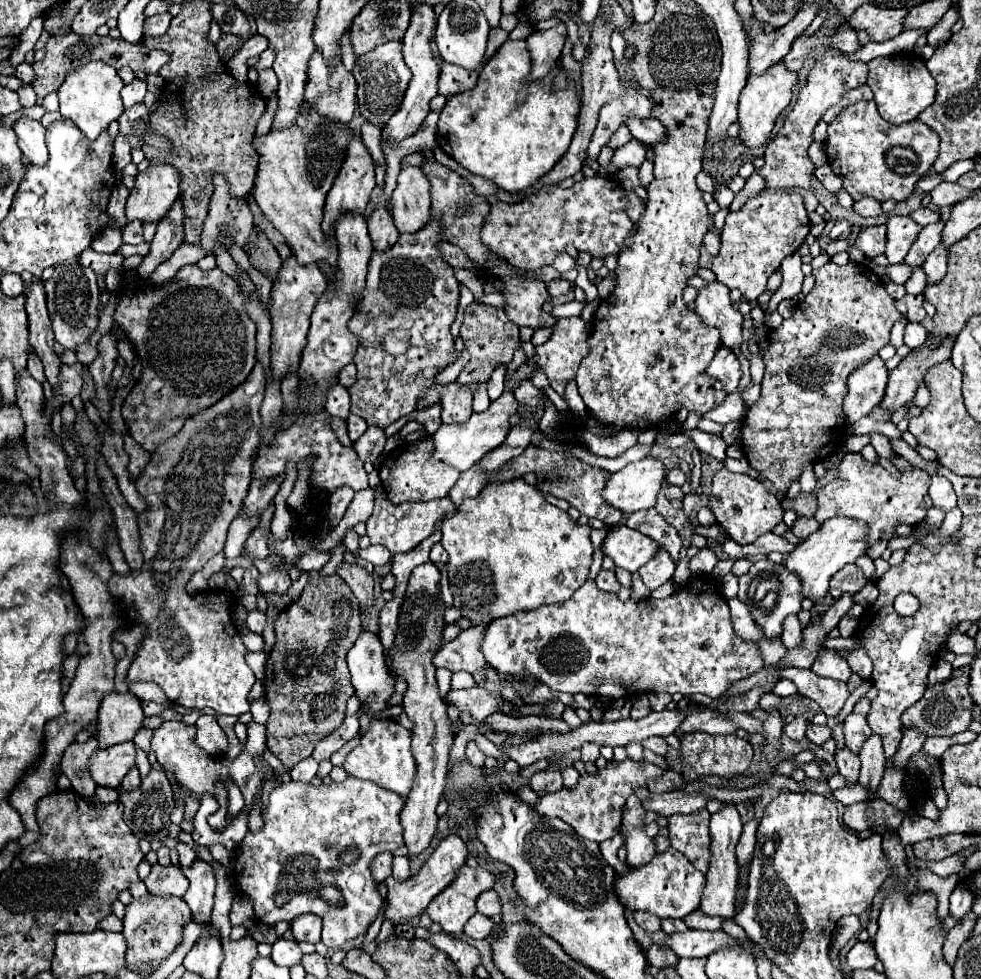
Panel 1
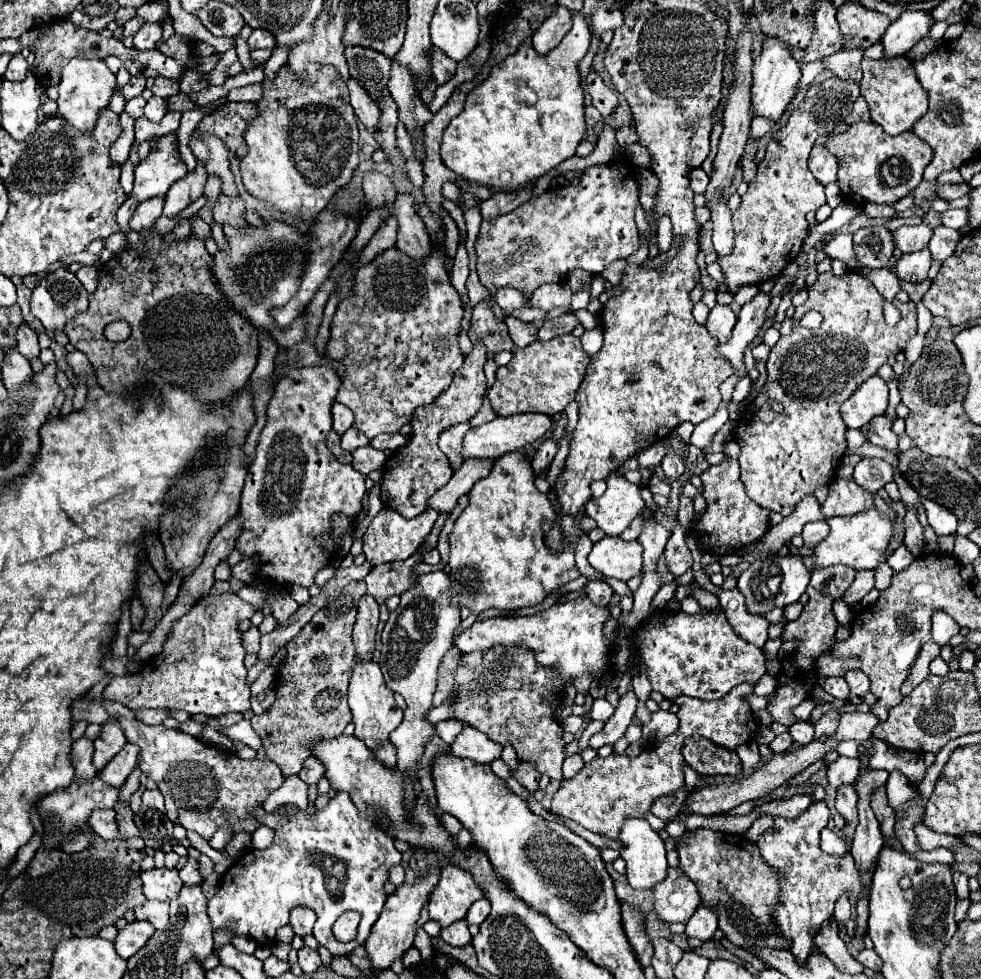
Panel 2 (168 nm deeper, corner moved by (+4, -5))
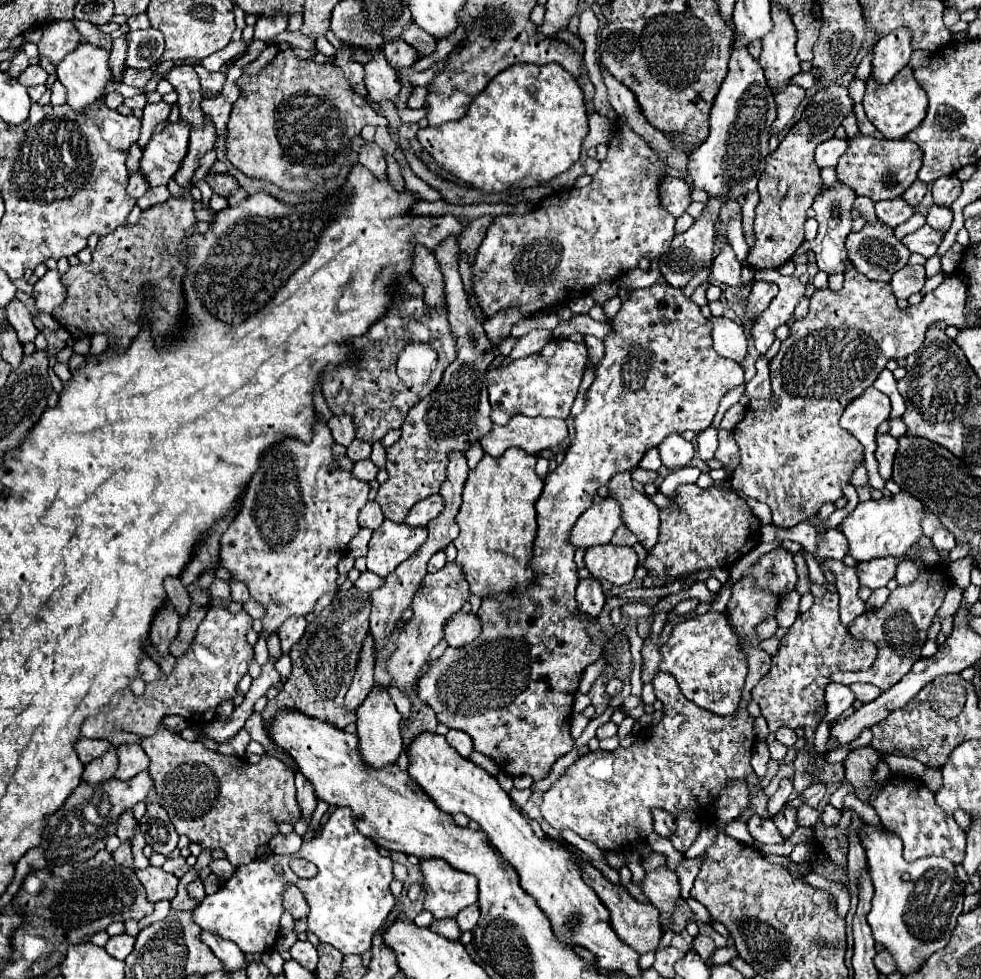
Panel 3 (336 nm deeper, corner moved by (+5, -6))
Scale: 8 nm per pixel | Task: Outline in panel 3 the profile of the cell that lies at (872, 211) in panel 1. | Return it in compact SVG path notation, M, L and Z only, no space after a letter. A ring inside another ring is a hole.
M895 198L895 200L877 202L875 204L875 214L877 214L879 222L895 228L895 226L903 224L907 218L911 218L913 208L909 204L905 204L901 198Z

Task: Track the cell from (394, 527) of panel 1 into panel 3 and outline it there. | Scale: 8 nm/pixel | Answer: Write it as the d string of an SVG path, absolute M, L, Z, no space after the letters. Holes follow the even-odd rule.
M383 520L383 524L373 530L367 552L367 570L385 578L403 560L407 560L423 542L427 540L427 528L413 528L409 524L397 524Z

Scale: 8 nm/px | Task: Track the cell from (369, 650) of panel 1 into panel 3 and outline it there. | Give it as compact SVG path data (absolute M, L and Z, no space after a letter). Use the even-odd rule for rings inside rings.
M373 686L373 690L367 694L363 704L357 708L357 736L359 736L359 752L367 766L371 768L383 768L387 764L397 762L399 752L403 750L403 740L399 732L399 720L401 714L397 712L395 704L391 702L391 696L387 688Z

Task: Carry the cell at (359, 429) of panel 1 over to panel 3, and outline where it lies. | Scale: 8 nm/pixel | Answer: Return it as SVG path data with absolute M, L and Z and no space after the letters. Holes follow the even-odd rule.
M353 440L349 446L347 446L347 456L357 462L357 460L363 460L363 458L369 458L371 454L371 444L365 442L365 440Z

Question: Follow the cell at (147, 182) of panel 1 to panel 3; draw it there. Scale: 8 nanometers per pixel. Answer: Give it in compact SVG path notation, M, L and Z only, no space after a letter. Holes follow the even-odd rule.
M167 124L165 130L149 140L143 150L139 174L151 188L167 184L179 170L189 144L189 124Z

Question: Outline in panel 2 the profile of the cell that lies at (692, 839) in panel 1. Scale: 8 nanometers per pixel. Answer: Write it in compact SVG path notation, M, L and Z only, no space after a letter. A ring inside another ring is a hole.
M698 829L696 833L686 833L682 837L684 845L678 849L680 855L680 869L688 875L690 881L698 887L698 893L702 897L702 903L706 907L716 909L718 913L718 927L724 931L724 935L738 947L754 951L756 947L772 947L772 949L788 949L788 939L780 935L780 929L776 927L776 921L772 919L774 905L780 901L780 871L764 863L758 847L754 843L748 843L744 835L728 835L714 829Z

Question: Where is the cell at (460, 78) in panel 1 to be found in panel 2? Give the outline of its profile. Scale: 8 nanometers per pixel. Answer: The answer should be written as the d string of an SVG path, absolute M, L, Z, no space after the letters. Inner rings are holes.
M432 47L430 59L432 59L432 75L434 75L438 85L442 85L442 83L446 83L448 79L454 77L456 63L452 63L452 59L448 59L438 47Z

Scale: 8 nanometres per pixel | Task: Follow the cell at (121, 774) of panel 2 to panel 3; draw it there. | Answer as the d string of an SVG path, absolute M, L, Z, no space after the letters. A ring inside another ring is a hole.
M139 744L119 746L117 756L119 756L119 766L117 766L117 772L115 772L117 780L129 780L135 774L147 770L147 766L149 766L149 758Z

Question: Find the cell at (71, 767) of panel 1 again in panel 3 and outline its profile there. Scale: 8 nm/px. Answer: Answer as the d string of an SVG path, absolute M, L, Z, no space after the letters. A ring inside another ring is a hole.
M79 738L77 744L75 744L75 752L79 756L79 760L83 764L103 756L103 752L109 748L111 744L107 740L89 740L89 738Z

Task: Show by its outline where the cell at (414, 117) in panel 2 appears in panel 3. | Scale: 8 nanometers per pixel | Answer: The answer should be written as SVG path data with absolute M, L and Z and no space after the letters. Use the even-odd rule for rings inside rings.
M387 40L387 44L383 44L383 52L395 72L413 66L419 58L417 52L411 46L407 46L403 40Z

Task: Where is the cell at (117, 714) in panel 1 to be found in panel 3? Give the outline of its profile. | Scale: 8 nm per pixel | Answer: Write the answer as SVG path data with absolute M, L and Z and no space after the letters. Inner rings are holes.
M111 746L101 758L95 758L85 766L83 780L91 784L99 784L99 782L111 780L115 770L117 770L117 748Z

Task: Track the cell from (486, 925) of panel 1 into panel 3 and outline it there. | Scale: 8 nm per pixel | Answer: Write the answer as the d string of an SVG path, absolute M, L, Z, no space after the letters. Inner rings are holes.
M455 918L433 920L433 924L431 924L431 930L435 930L437 934L441 934L441 936L445 936L447 940L453 940L453 942L461 938L461 930L459 930L459 926L457 926Z

